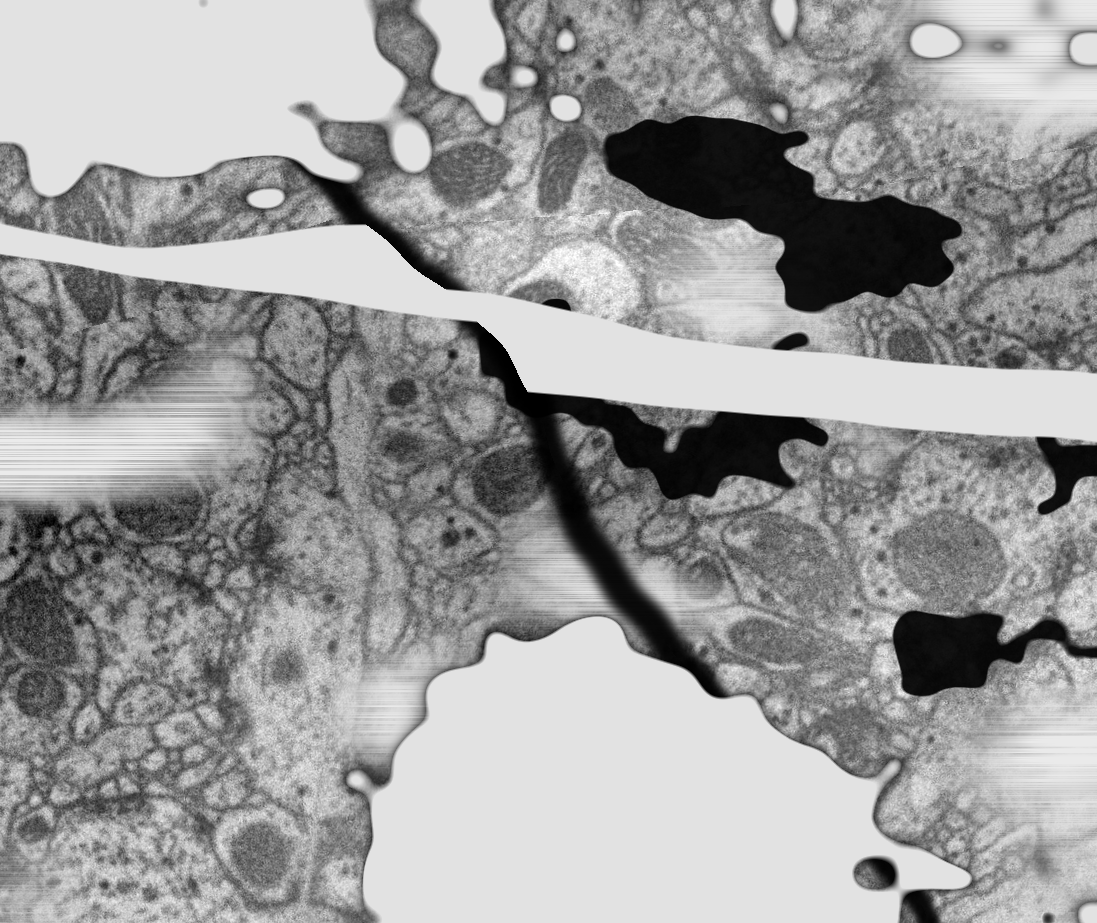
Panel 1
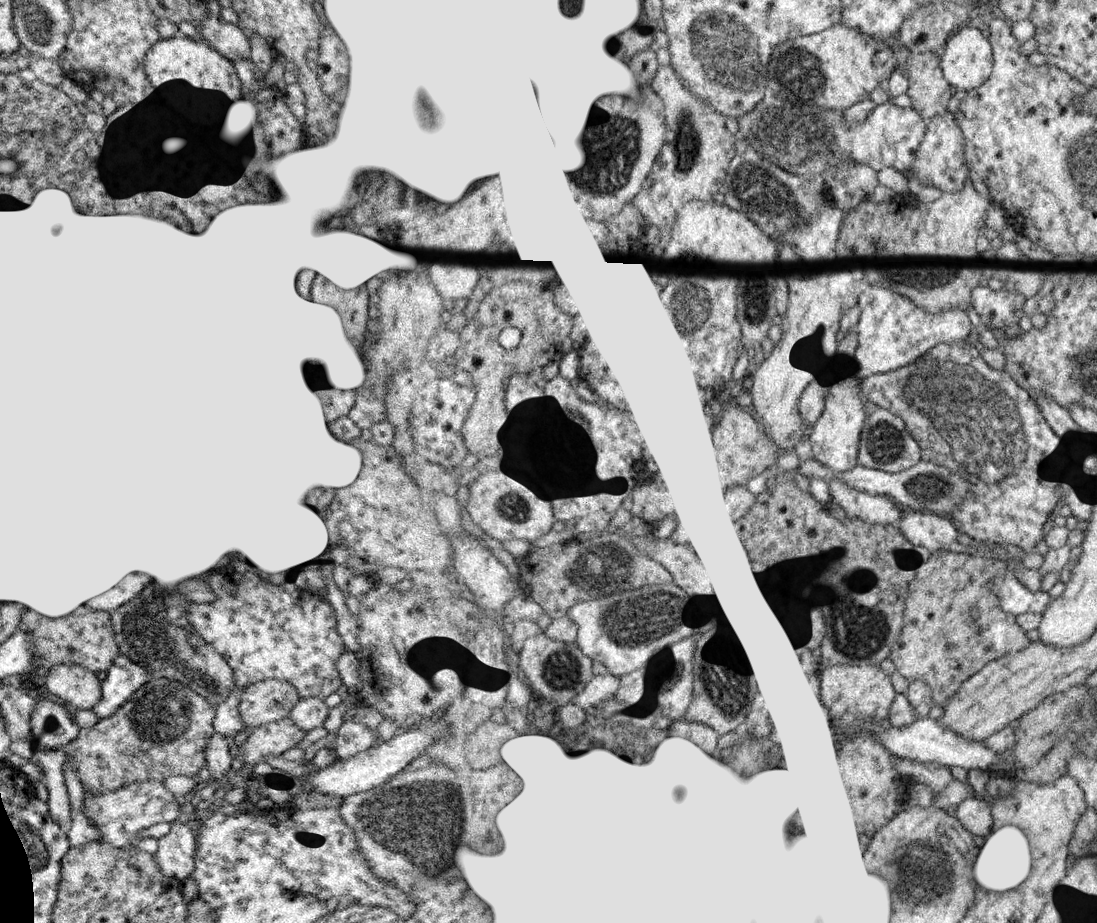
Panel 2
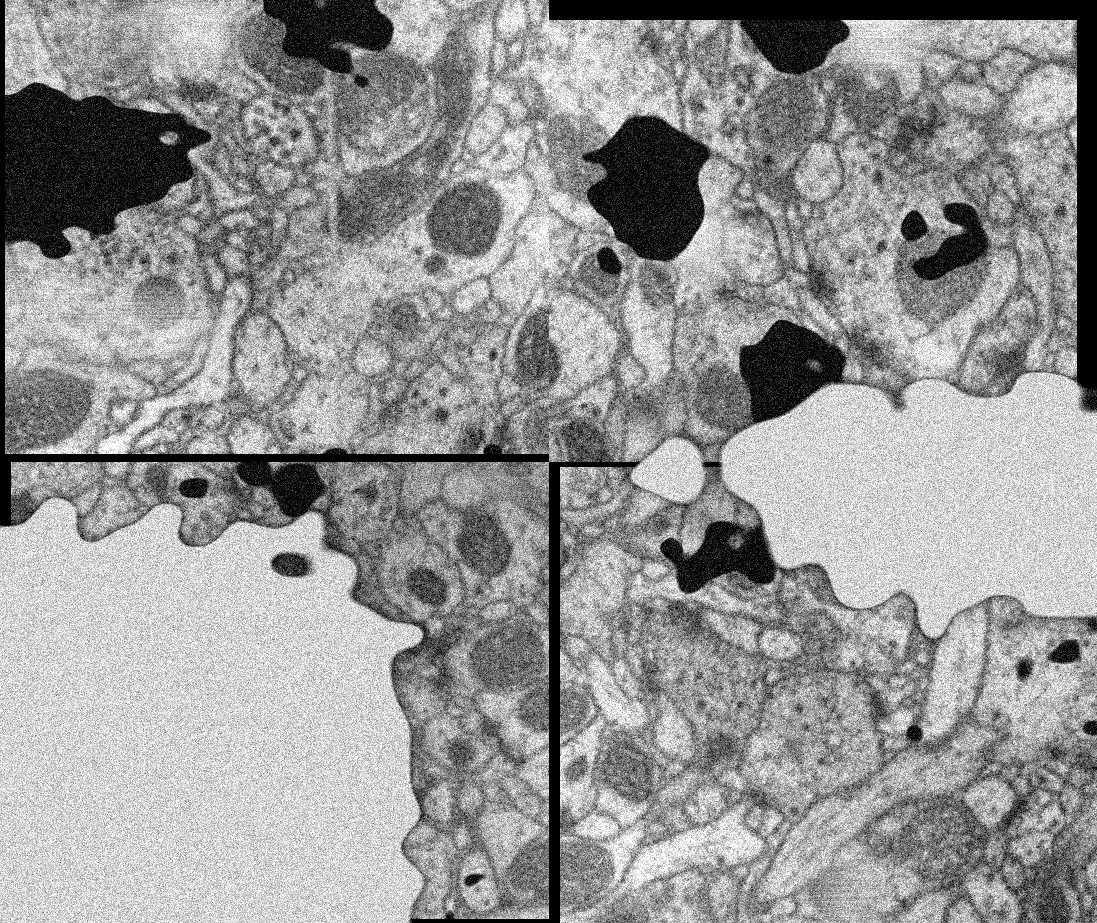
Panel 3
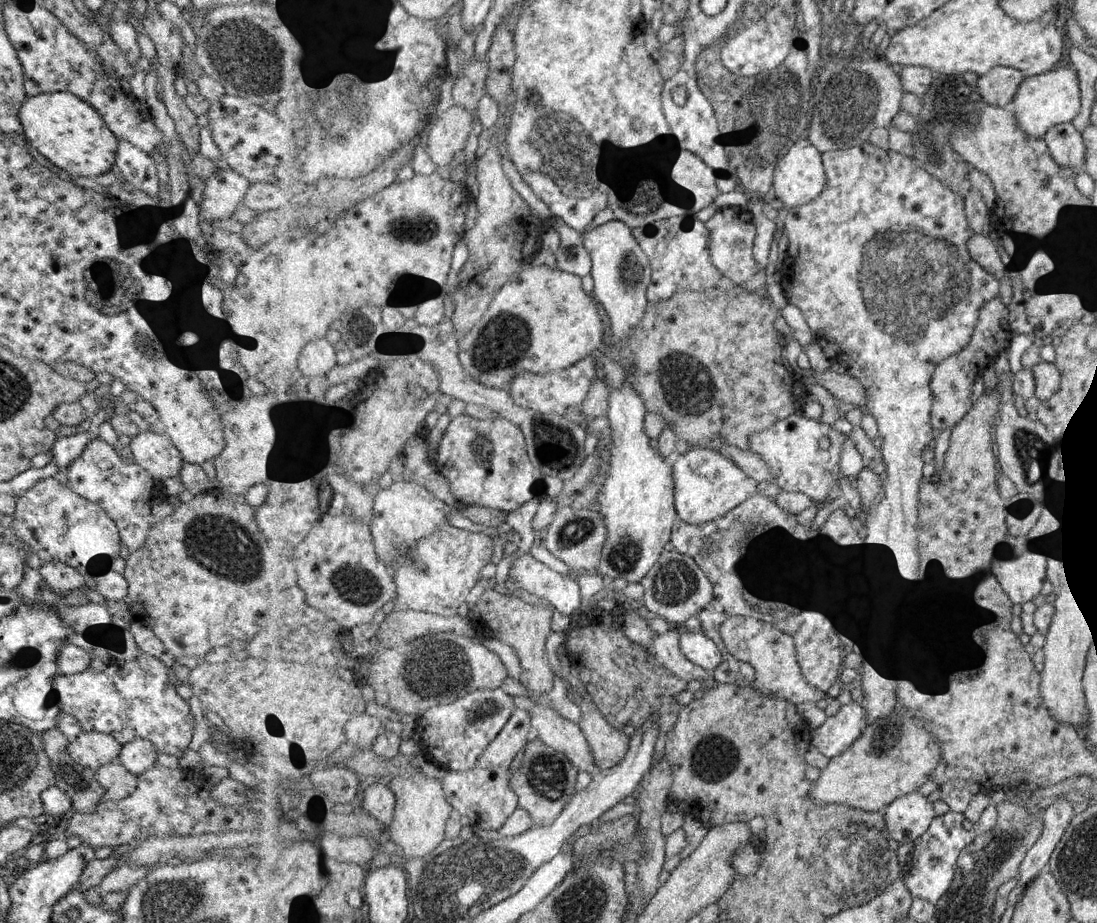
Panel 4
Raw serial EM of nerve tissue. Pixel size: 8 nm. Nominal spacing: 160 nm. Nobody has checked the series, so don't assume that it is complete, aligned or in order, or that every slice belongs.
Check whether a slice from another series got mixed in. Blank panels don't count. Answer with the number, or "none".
none

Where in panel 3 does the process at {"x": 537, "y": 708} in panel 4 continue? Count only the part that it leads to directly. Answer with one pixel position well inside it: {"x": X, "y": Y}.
{"x": 626, "y": 715}

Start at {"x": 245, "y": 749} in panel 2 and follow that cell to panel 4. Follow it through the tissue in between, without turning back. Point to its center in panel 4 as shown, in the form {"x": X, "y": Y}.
{"x": 118, "y": 782}

